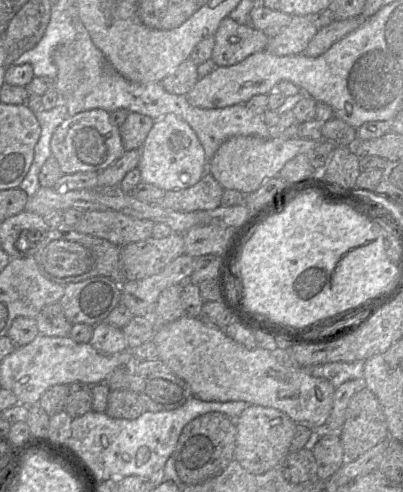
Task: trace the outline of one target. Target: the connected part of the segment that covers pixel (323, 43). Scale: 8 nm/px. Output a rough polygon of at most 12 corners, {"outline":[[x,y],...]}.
{"outline":[[361,17],[334,20],[318,30],[303,53],[324,54],[355,31]]}

